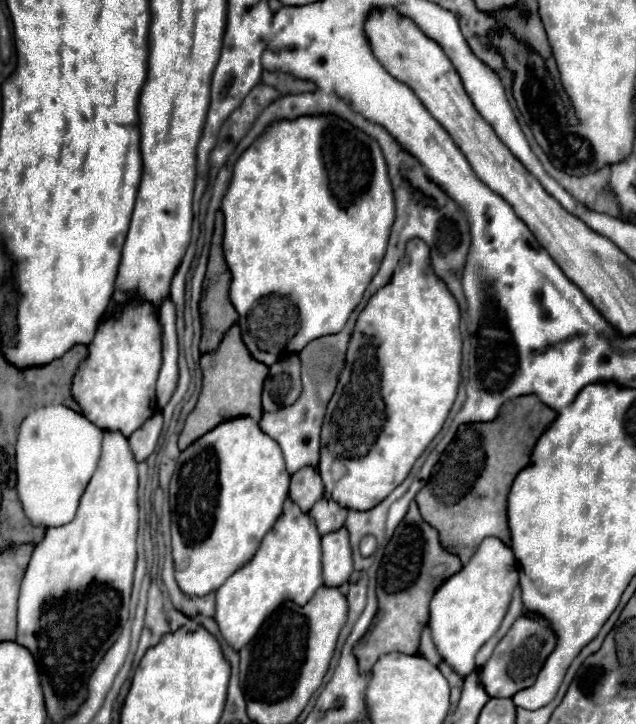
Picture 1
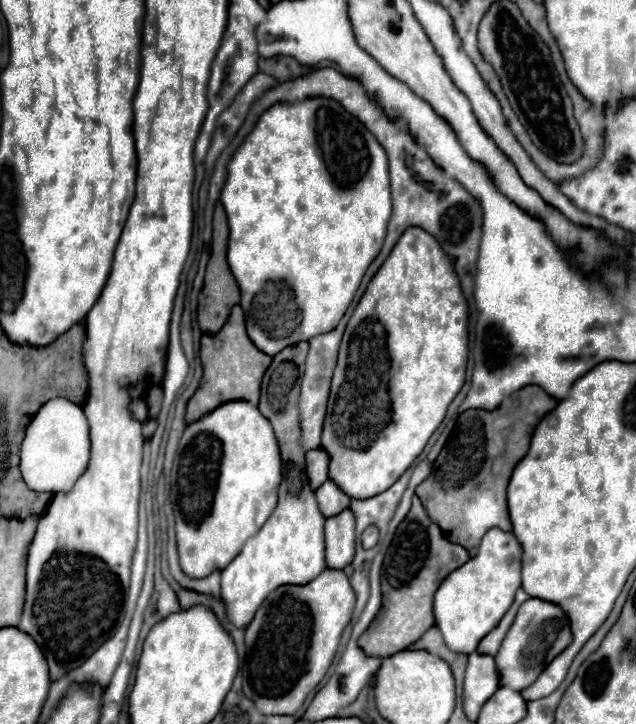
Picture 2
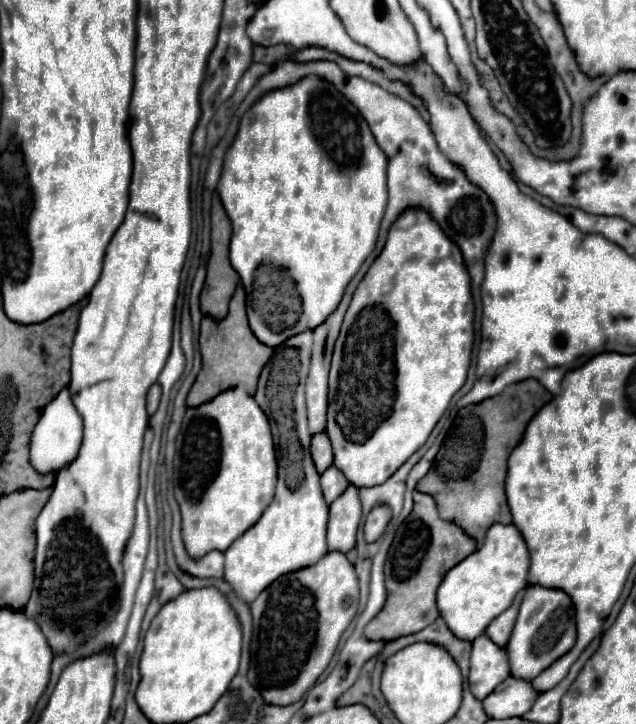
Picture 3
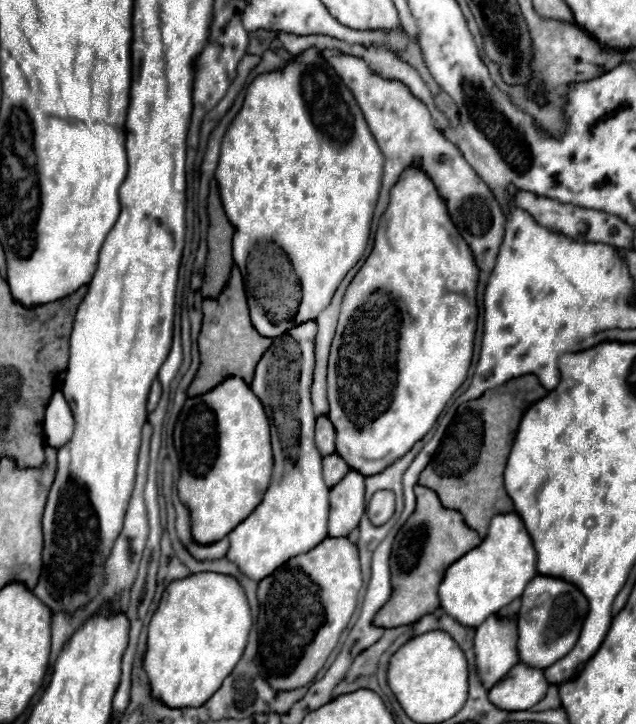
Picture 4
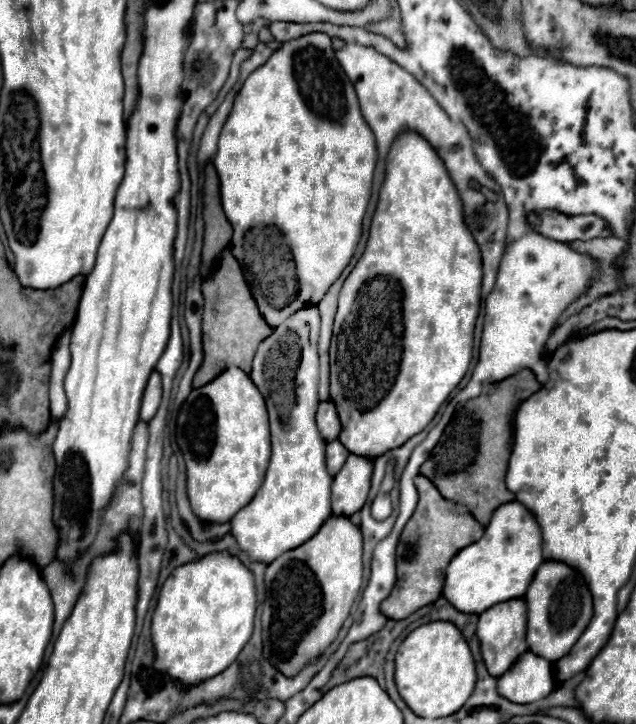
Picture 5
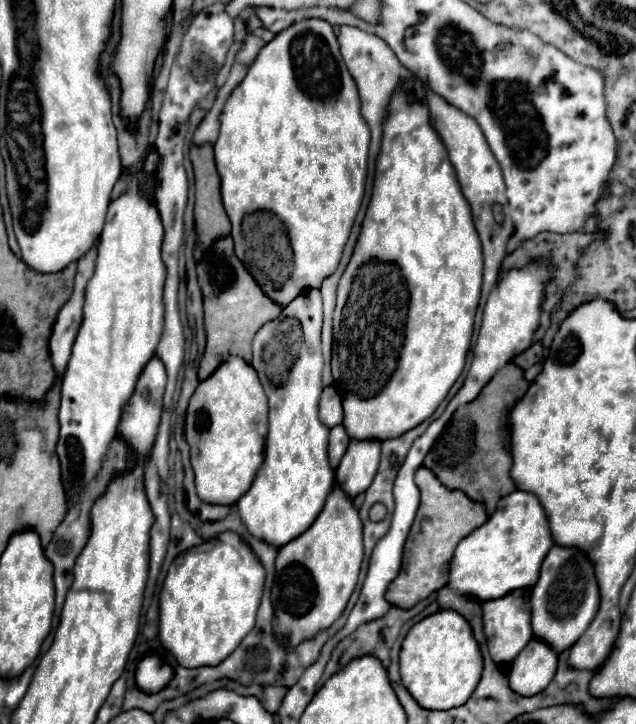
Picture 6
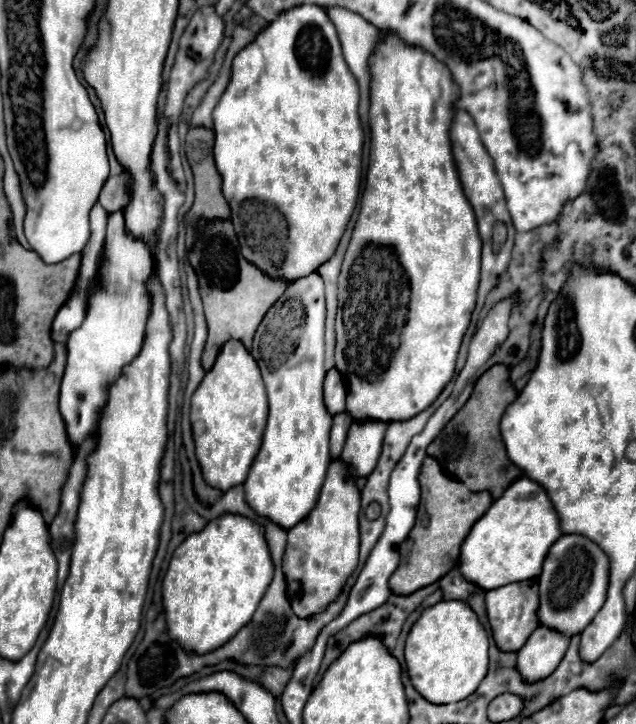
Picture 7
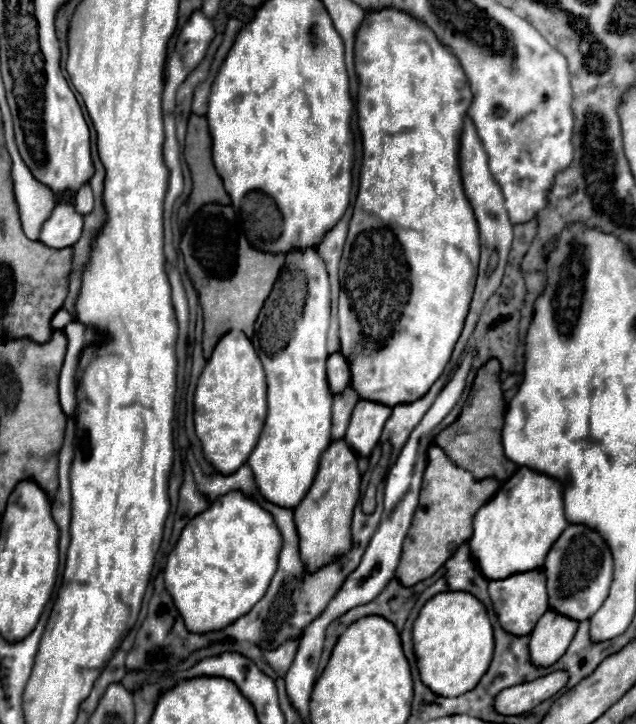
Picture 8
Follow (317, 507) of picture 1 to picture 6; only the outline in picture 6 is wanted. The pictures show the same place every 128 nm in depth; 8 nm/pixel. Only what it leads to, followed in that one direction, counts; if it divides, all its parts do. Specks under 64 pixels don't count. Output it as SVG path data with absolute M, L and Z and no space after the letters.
M338 424L330 430L330 446L328 446L328 456L330 456L330 466L336 468L348 448L350 438L346 436L346 428L344 424Z

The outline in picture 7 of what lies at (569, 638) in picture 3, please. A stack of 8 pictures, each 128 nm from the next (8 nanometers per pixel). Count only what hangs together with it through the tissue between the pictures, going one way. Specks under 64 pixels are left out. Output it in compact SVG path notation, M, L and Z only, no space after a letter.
M580 534L560 536L550 548L542 572L538 576L540 624L550 626L568 636L572 636L574 632L582 632L598 614L598 610L604 606L608 590L608 574L610 574L610 560L596 542Z

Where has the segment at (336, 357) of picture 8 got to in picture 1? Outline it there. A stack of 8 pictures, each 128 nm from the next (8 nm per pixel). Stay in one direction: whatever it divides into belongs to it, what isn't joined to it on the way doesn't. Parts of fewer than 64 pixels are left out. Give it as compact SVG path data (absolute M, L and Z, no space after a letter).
M304 466L292 476L290 494L292 494L292 500L298 500L298 504L302 504L302 508L310 510L314 502L322 496L322 492L324 492L324 486L322 486L318 468Z

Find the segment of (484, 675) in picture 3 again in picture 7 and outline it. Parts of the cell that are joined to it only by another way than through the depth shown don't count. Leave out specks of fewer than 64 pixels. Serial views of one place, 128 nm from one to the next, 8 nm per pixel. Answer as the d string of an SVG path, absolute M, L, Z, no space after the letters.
M522 580L512 582L494 590L486 592L486 612L488 620L494 632L494 640L498 648L502 650L520 650L528 636L540 626L538 624L538 608L540 608L540 592L538 592L538 580Z

